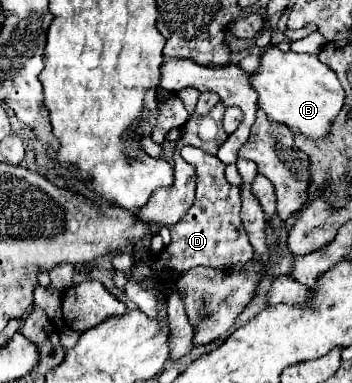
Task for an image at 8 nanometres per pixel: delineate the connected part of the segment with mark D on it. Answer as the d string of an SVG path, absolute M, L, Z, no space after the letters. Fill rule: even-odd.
M181 147L181 157L197 167L197 195L187 215L169 227L173 237L171 245L165 247L159 255L153 255L153 269L157 269L157 277L177 277L197 265L225 269L235 263L243 265L251 261L253 247L239 217L239 187L227 183L223 173L225 163L213 155L203 153L197 147Z

